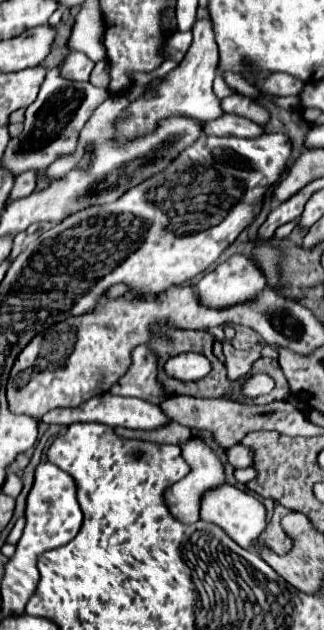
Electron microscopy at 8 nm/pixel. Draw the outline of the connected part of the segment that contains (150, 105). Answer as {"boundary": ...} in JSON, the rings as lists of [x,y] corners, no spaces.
{"boundary":[[[209,19],[197,21],[193,25],[193,43],[189,51],[185,53],[185,59],[171,71],[167,73],[155,87],[149,87],[141,97],[131,101],[125,109],[125,117],[115,121],[115,135],[111,141],[123,145],[133,139],[137,139],[143,133],[153,133],[157,129],[157,123],[161,119],[173,117],[173,115],[185,115],[191,119],[217,119],[223,115],[221,105],[217,95],[213,93],[213,77],[217,73],[217,63],[219,63],[219,51],[215,43],[215,33],[213,33],[213,23]]]}

